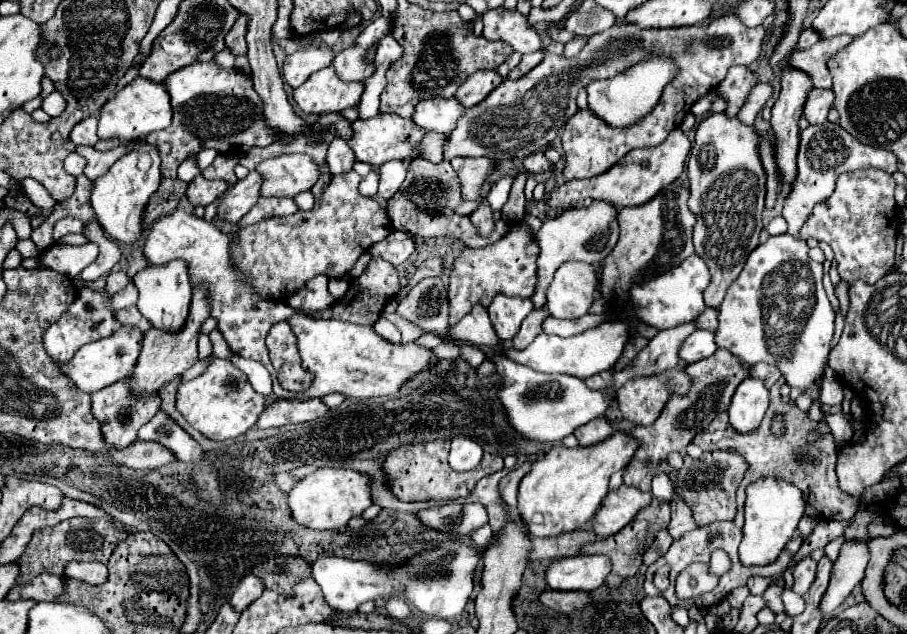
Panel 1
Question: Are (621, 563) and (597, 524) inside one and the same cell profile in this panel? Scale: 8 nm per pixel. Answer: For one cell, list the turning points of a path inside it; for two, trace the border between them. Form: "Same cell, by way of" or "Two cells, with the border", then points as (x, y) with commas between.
Two cells, with the border (599, 539), (613, 537), (622, 529), (625, 529), (634, 521), (634, 518), (640, 511), (643, 511), (643, 509), (646, 509), (651, 504), (653, 496)

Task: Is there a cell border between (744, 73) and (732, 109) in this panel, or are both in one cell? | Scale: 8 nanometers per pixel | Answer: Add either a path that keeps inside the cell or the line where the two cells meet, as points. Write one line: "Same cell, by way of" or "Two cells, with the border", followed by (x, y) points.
Same cell, by way of (740, 79), (740, 94)

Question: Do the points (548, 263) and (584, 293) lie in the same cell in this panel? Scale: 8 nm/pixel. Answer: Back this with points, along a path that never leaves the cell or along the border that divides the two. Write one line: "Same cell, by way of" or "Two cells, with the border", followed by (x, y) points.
Two cells, with the border (545, 308), (548, 287), (560, 265), (568, 261), (581, 261), (596, 266)

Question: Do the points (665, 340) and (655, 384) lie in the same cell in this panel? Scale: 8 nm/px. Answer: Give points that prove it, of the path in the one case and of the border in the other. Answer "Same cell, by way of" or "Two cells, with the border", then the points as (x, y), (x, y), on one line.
Two cells, with the border (618, 389), (636, 377), (657, 375), (665, 373), (670, 369), (674, 370), (674, 367), (679, 365), (681, 360)

